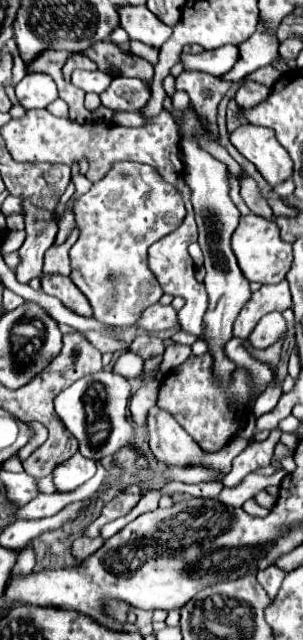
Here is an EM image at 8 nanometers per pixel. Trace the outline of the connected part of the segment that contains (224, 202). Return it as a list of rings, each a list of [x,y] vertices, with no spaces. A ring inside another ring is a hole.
[[[189,105],[185,109],[185,113],[181,115],[181,119],[177,123],[177,133],[179,133],[181,161],[183,161],[183,169],[185,169],[185,183],[191,189],[191,203],[193,203],[195,221],[197,221],[197,229],[199,229],[197,243],[205,255],[207,275],[205,275],[203,283],[205,283],[205,291],[209,295],[209,307],[203,317],[203,337],[209,347],[209,355],[213,357],[211,373],[213,373],[213,379],[217,379],[215,383],[219,383],[221,387],[229,387],[233,383],[233,371],[237,369],[237,365],[225,355],[225,343],[233,337],[231,335],[233,321],[239,315],[241,307],[249,301],[249,295],[251,295],[249,281],[241,275],[241,269],[237,267],[237,259],[229,245],[229,239],[239,223],[239,211],[229,197],[227,165],[221,163],[219,159],[215,159],[209,151],[205,151],[201,147],[201,139],[211,141],[209,125],[207,125],[205,117],[193,109],[193,105]]]

